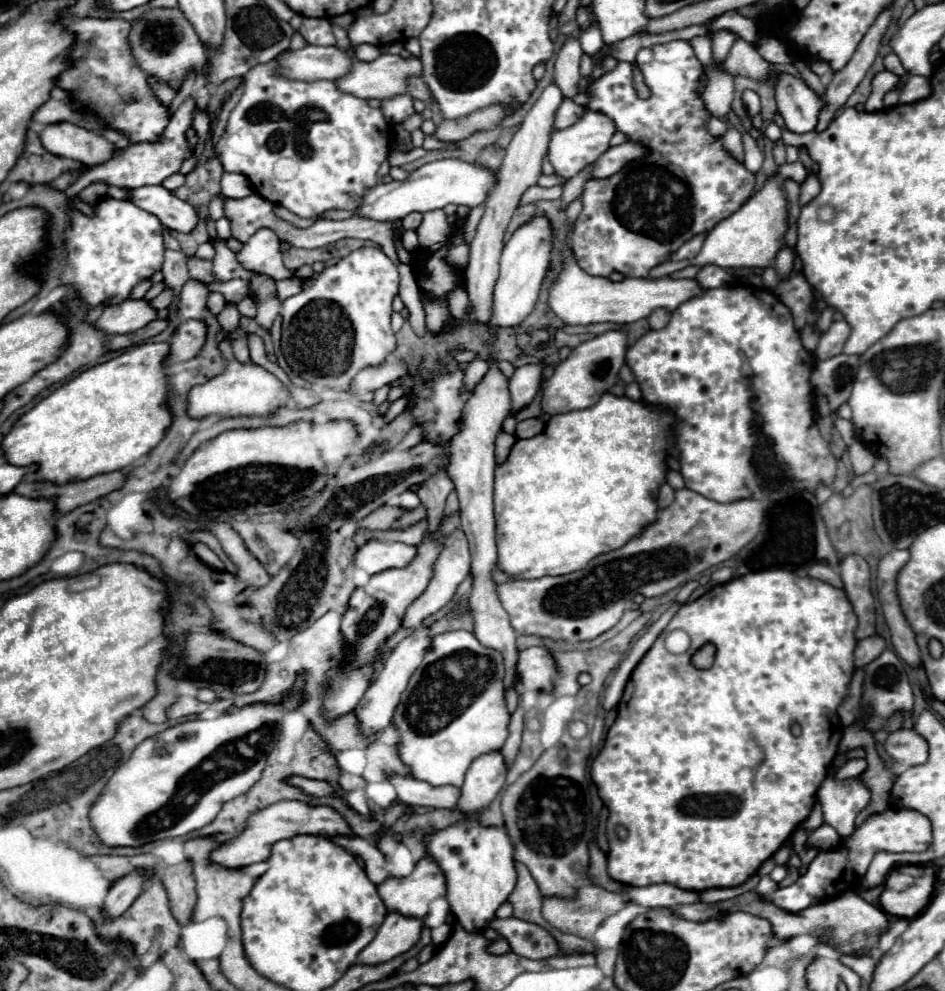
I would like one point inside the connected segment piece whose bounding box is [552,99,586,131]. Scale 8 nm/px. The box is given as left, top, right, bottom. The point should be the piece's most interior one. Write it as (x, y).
(568, 113)

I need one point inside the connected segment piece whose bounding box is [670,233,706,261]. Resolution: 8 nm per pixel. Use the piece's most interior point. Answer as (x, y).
(690, 249)

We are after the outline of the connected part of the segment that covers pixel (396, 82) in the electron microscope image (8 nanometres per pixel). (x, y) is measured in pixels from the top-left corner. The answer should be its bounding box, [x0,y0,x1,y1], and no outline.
[332,27,422,99]

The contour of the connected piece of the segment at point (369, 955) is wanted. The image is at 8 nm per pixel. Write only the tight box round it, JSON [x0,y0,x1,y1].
[356,913,422,965]

